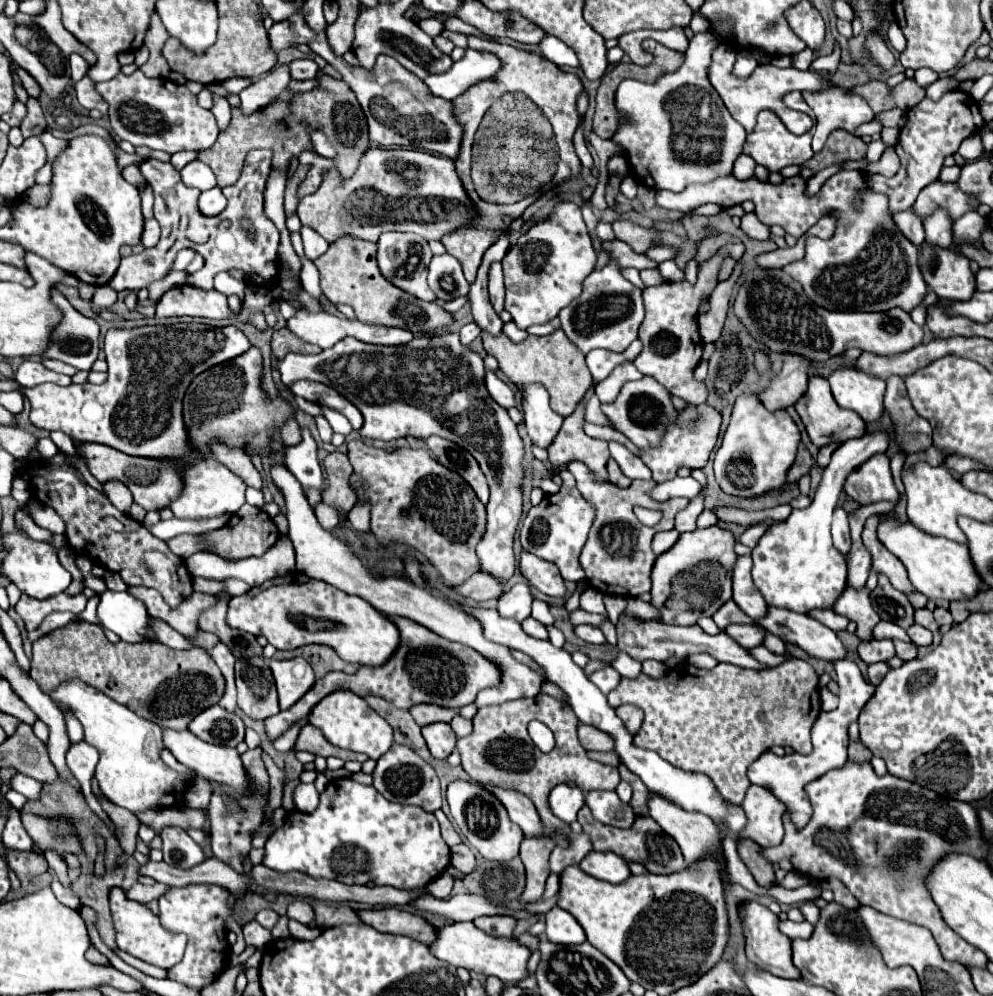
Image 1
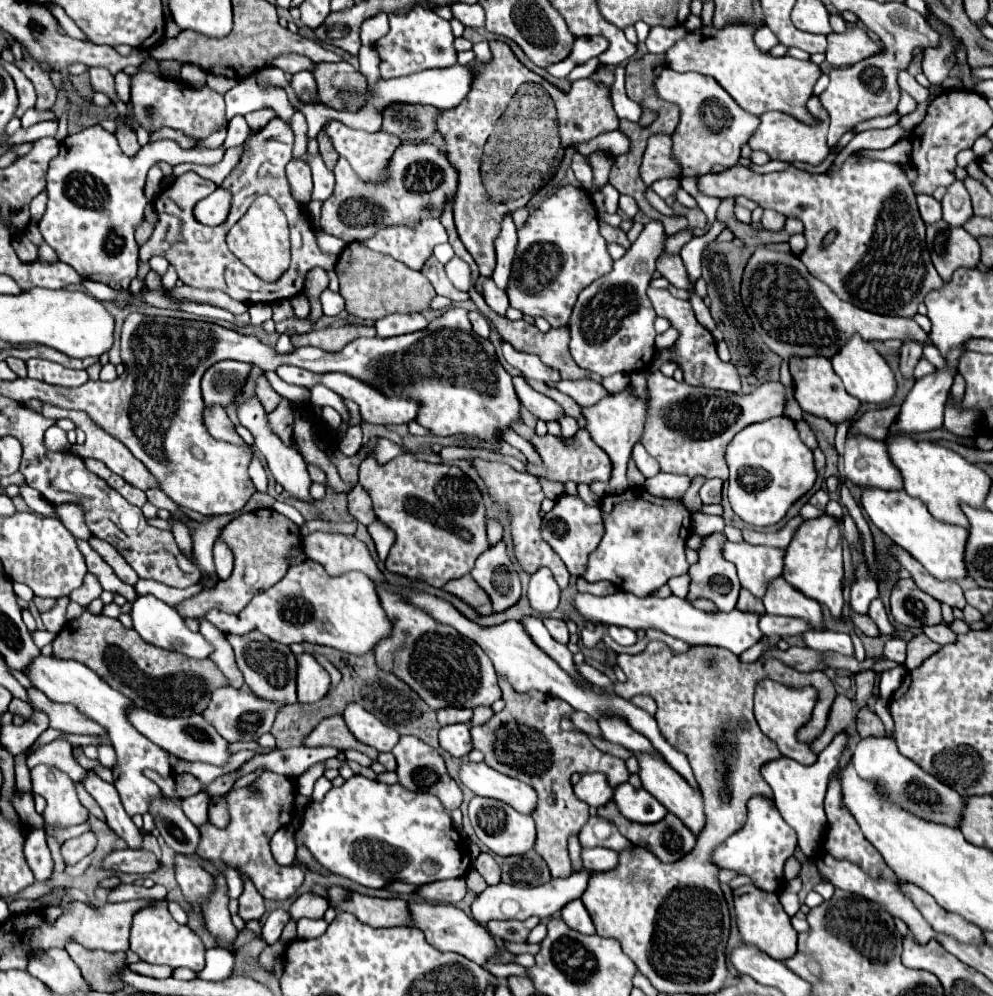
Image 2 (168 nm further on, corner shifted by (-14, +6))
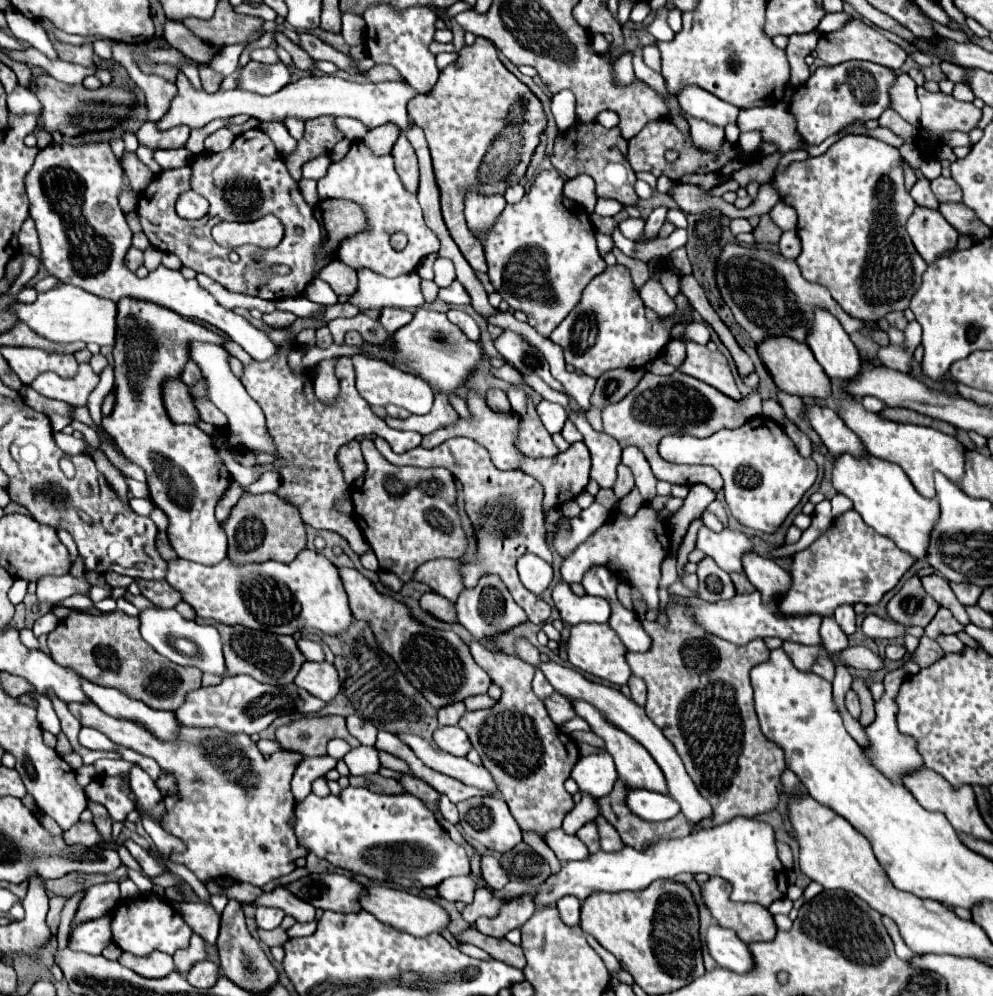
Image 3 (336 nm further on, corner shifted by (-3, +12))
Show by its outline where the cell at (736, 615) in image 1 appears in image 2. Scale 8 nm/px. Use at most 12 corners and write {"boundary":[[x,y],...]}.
{"boundary":[[741,590],[737,608],[741,612],[765,614],[763,602]]}

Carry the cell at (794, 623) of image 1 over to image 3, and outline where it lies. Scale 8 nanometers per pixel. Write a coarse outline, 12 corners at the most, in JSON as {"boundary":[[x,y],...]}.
{"boundary":[[754,552],[742,556],[748,580],[764,602],[780,600],[790,574]]}

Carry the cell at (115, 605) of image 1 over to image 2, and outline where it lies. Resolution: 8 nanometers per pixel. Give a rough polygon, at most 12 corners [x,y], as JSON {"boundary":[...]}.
{"boundary":[[137,596],[133,630],[153,646],[189,658],[213,648],[191,632],[173,606]]}

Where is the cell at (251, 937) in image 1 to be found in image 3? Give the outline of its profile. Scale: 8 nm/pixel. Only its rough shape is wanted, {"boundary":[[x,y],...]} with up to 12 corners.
{"boundary":[[256,908],[262,930],[278,928],[286,914],[278,908]]}

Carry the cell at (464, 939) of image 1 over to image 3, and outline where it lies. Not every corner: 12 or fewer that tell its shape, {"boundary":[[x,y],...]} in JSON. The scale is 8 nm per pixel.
{"boundary":[[364,886],[360,906],[412,936],[446,930],[434,900]]}

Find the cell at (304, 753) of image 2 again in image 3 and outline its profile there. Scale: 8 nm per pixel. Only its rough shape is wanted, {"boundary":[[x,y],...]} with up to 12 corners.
{"boundary":[[330,740],[328,754],[342,760],[350,752],[346,740]]}

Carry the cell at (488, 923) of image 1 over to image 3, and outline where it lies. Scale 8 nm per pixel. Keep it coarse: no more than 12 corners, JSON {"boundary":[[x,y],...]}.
{"boundary":[[530,896],[504,904],[494,918],[474,926],[486,936],[504,938],[536,910]]}

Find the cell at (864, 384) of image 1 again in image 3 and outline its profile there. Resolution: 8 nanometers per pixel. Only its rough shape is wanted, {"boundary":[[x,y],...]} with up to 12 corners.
{"boundary":[[828,310],[806,344],[830,378],[860,372],[858,348]]}

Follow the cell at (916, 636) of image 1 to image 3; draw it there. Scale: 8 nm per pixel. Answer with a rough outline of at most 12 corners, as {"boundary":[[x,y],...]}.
{"boundary":[[938,636],[936,642],[946,654],[962,654],[958,636]]}

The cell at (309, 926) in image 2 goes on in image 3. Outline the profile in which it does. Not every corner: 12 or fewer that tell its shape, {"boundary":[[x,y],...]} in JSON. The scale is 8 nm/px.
{"boundary":[[316,920],[308,924],[296,922],[288,936],[308,936],[316,930]]}

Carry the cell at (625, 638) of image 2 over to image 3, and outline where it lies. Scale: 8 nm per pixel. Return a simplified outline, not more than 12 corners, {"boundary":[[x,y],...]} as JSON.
{"boundary":[[618,598],[608,624],[630,652],[648,652],[652,638],[640,618]]}

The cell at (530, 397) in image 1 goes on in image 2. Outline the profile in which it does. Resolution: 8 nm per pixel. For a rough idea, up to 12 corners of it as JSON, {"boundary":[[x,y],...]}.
{"boundary":[[503,342],[505,360],[525,378],[539,382],[561,380],[557,370],[537,356],[517,352]]}

